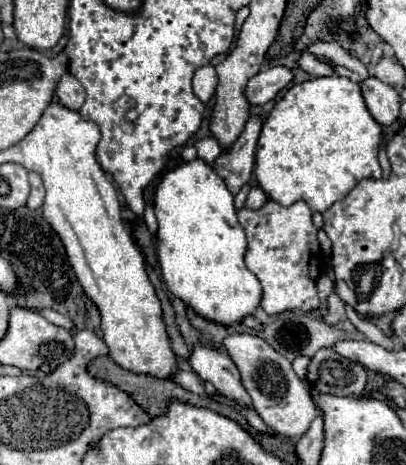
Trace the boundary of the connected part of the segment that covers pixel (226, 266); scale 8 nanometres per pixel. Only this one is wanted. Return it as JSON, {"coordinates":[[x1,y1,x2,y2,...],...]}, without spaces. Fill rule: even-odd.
{"coordinates":[[196,158,166,172,156,188,153,207,158,220,156,254,168,290,182,298,182,302,188,302,188,306,194,308,200,316,224,326,238,324,244,316,252,314,260,304,262,286,258,278,244,266,246,232,236,218,234,196,228,192,224,180,212,170,212,166]]}

